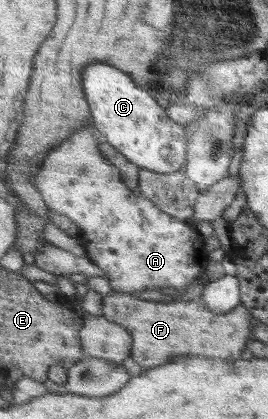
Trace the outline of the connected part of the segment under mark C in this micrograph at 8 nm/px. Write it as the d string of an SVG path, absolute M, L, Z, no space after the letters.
M94 64L86 70L84 76L88 100L98 122L96 127L105 134L108 143L119 148L120 152L141 170L170 174L186 168L185 125L170 120L163 105L158 106L147 89L138 88L124 72L110 64Z

